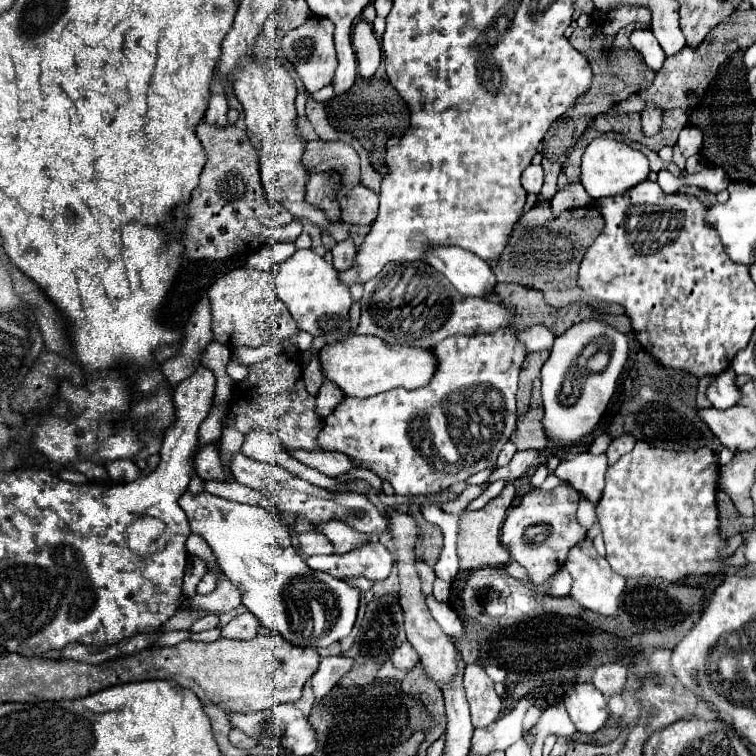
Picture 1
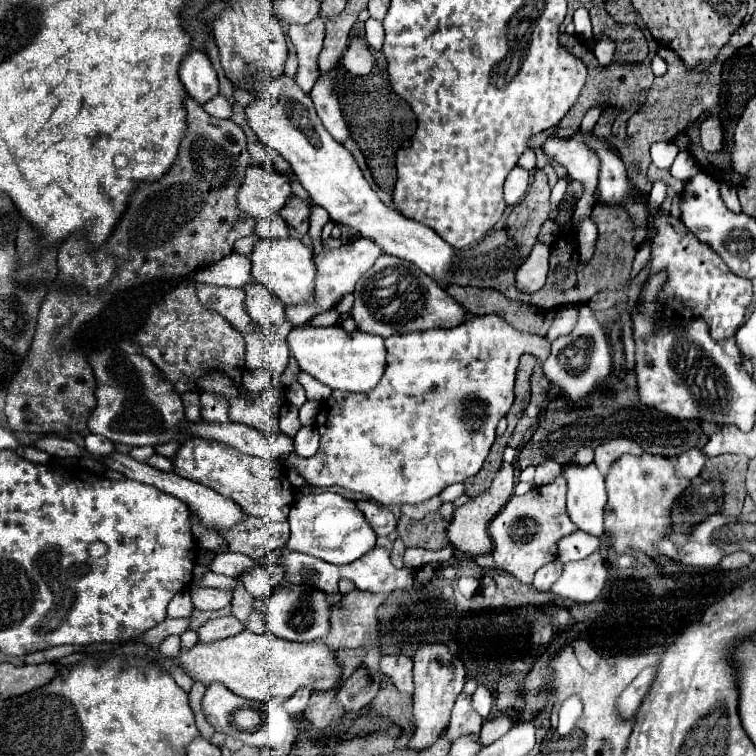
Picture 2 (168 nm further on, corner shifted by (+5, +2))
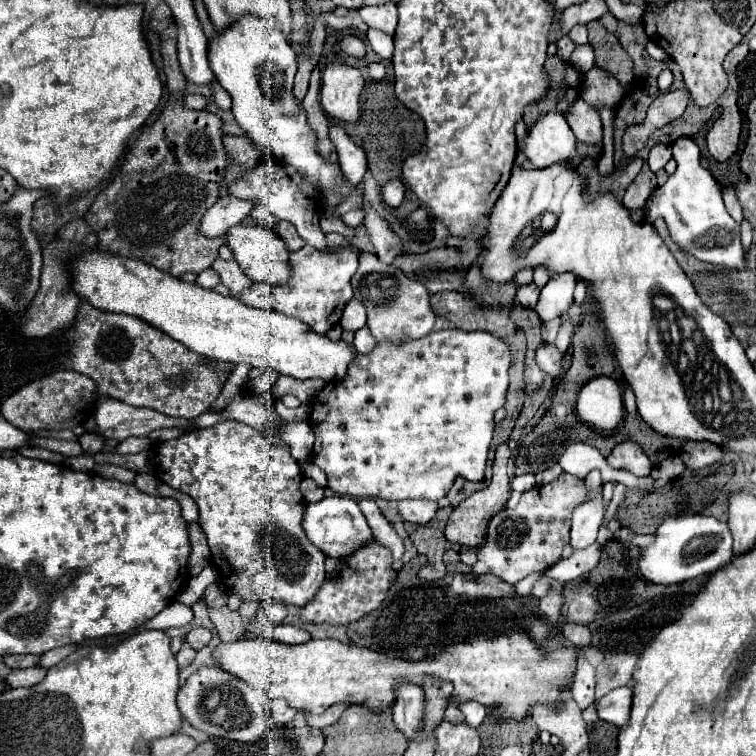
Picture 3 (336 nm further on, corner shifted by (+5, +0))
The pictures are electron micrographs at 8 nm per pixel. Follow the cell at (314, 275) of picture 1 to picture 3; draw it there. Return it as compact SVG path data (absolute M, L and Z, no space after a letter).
M240 223L236 227L230 227L226 243L234 251L236 263L240 265L240 269L256 283L280 285L280 283L288 281L288 275L292 275L292 269L288 267L290 251L288 251L288 247L284 247L284 239L280 239L274 229L266 229L260 225L258 227L244 227Z

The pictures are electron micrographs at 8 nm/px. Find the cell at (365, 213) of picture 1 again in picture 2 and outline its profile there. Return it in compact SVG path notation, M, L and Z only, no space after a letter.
M270 72L258 73L248 85L248 91L255 97L244 109L250 129L268 149L276 151L290 163L294 175L310 193L312 201L322 205L330 213L332 221L360 231L362 237L374 241L382 253L410 261L430 277L448 279L454 249L426 225L404 217L378 199L350 151L330 137L314 111L312 99L294 83L294 79L286 73L282 73L282 77L271 77Z

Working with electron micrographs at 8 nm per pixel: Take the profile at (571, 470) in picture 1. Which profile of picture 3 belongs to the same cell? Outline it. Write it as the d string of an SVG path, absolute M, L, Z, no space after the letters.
M598 469L590 471L590 475L584 479L586 487L586 501L580 503L572 511L572 533L570 543L574 549L584 549L596 541L598 527L604 517L604 499L602 499L601 473Z

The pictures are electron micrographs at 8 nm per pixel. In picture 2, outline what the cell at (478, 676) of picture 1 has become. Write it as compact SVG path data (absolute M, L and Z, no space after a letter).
M460 695L456 699L454 709L452 709L452 717L450 717L450 723L448 723L448 729L446 729L446 739L456 741L458 737L478 735L480 727L482 727L482 719L470 707L470 697Z

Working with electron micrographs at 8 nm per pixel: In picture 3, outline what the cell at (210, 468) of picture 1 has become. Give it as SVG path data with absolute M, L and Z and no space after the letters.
M224 421L224 423L218 423L210 429L196 429L192 431L192 435L182 435L178 439L172 439L172 441L164 441L164 443L158 443L154 445L154 453L158 457L158 479L164 481L166 485L182 491L182 493L188 493L196 505L198 505L198 511L200 511L200 527L206 535L206 539L210 541L210 549L212 549L212 565L220 571L220 583L232 591L236 591L238 595L242 595L244 601L284 601L284 603L290 603L290 605L298 605L298 607L304 607L314 595L316 591L322 587L322 583L326 581L326 573L324 573L324 553L320 553L320 549L316 549L306 537L304 537L304 531L300 527L302 523L302 513L304 513L304 497L300 493L300 481L302 481L302 471L296 463L296 459L292 459L290 455L290 449L280 441L280 443L272 443L272 439L264 439L264 435L260 435L258 429L246 425L246 423L238 423L238 421Z

